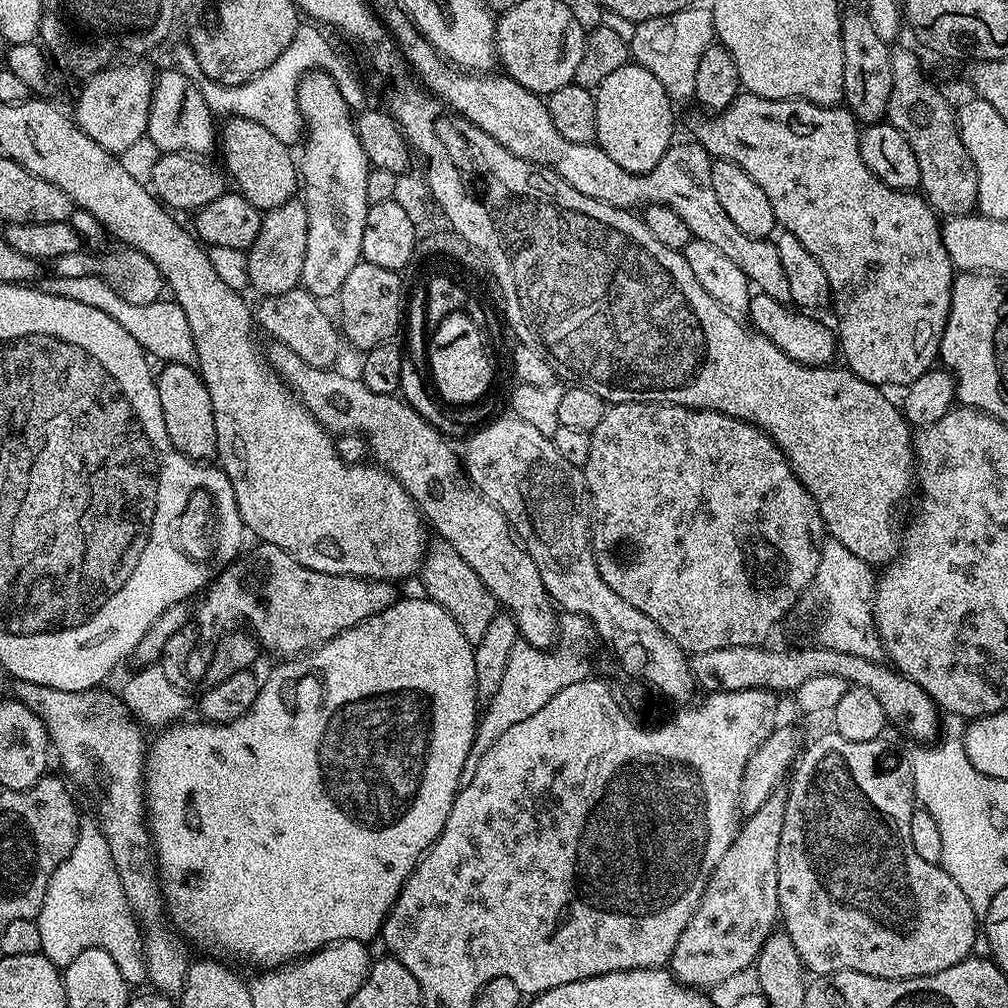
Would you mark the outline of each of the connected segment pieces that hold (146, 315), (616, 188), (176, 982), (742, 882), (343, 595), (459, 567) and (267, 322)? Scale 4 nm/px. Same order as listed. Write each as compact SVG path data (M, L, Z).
M88 273L78 278L62 278L55 274L39 277L36 287L40 292L50 294L51 297L68 298L82 305L101 310L116 322L136 342L141 349L153 359L158 358L163 363L190 365L195 367L197 351L194 350L194 338L190 331L189 322L185 311L174 300L166 301L166 298L156 300L154 303L136 304L122 298L115 288L99 275Z
M393 6L389 10L388 16L386 15L386 28L392 33L409 69L418 77L419 83L436 99L443 100L453 112L459 112L470 122L474 122L474 126L486 130L486 134L490 134L499 144L506 146L506 150L510 150L523 160L530 161L531 164L543 164L544 167L556 172L570 186L574 186L574 190L578 190L578 194L586 194L586 198L606 202L615 208L632 210L637 207L635 204L640 204L639 206L650 204L670 206L688 223L688 228L695 239L710 242L710 246L718 246L718 250L722 250L722 254L726 254L726 258L731 258L738 265L738 270L742 270L742 274L746 274L749 281L759 291L765 292L776 300L791 301L790 282L786 282L786 270L782 270L782 258L778 258L775 243L768 238L742 234L742 230L738 230L738 226L734 226L730 214L726 214L726 210L722 210L722 202L718 202L718 194L714 194L714 182L712 181L714 160L709 156L703 144L699 142L691 142L692 144L673 143L672 147L666 150L666 154L662 154L662 162L658 162L658 166L654 170L627 172L622 170L622 166L618 166L618 162L614 162L614 158L610 158L610 154L606 154L595 143L566 142L566 138L562 138L562 134L558 134L554 122L550 122L547 103L539 95L524 89L518 82L512 80L511 76L507 74L500 74L500 76L469 74L467 71L459 70L446 63L436 55L432 43L425 40L420 31L413 26L412 21L408 19L407 12L399 7Z
M16 680L14 686L16 686L16 692L14 692L15 699L19 700L21 704L25 704L25 706L46 726L51 747L55 749L55 751L56 748L60 751L60 760L64 763L65 770L68 771L78 783L89 784L90 787L97 788L97 790L100 791L100 816L98 815L98 823L102 830L102 834L106 838L106 846L110 846L110 858L114 858L114 870L118 870L118 882L122 882L122 894L126 894L126 902L132 907L132 912L135 914L140 926L140 945L144 948L144 962L146 964L146 974L148 975L147 983L162 996L169 998L179 997L180 992L184 988L184 978L188 972L190 960L184 957L183 950L160 929L164 924L165 917L162 915L161 905L159 908L159 906L155 904L155 900L157 899L159 901L161 899L162 884L158 879L158 861L154 855L154 845L150 837L150 830L146 825L146 790L142 785L142 777L146 772L146 740L144 744L144 736L140 733L140 729L142 729L141 725L137 723L131 712L129 712L123 699L121 699L119 695L116 697L112 692L100 692L104 690L71 692L70 690L58 690L57 688L42 686L41 684L26 682L25 680Z
M781 786L775 788L766 802L762 802L762 806L758 806L758 810L754 815L747 817L743 824L739 827L737 836L730 846L730 850L726 852L722 862L718 864L715 874L708 883L708 888L704 892L702 902L698 906L698 910L692 916L688 923L688 928L682 930L682 938L678 938L678 946L674 946L672 951L672 958L670 961L670 971L676 977L679 983L683 984L686 988L695 988L697 990L709 990L708 988L716 988L719 984L727 982L731 976L739 974L743 968L751 969L757 961L757 956L763 948L763 944L767 942L769 936L773 934L775 922L777 924L778 917L780 916L780 903L778 902L778 882L776 881L776 859L778 858L778 842L782 838L782 822L786 818L786 802L788 801L788 788Z
M261 543L256 552L256 560L264 567L268 577L264 580L264 592L262 599L252 604L252 616L260 620L260 630L255 633L255 639L259 647L264 648L276 658L299 658L320 647L328 640L332 640L338 634L358 626L363 620L369 620L374 614L386 610L391 604L396 603L398 593L397 585L387 580L367 580L361 576L331 576L322 574L318 570L310 570L302 566L286 550L282 550L273 544Z
M439 538L433 541L433 544L431 541L427 545L424 562L418 573L418 580L424 583L423 595L438 606L442 606L442 610L446 610L450 618L454 618L458 630L462 630L469 644L475 646L489 629L491 620L497 615L498 605L490 590L486 590L482 578L478 578L478 574L474 574L474 570L466 566L466 562L460 557L458 550L454 550L454 546Z
M303 286L294 290L286 290L286 294L265 296L259 301L260 309L254 312L254 320L272 335L271 339L282 346L290 346L302 362L315 368L332 368L335 360L340 356L342 333L337 321L332 320L324 313L324 308L319 299L311 296Z

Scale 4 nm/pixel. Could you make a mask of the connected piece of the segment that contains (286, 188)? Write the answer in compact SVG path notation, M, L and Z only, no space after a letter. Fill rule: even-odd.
M234 116L225 121L224 128L222 124L218 132L218 148L224 151L227 175L236 179L235 187L240 195L261 210L290 202L298 192L298 160L292 157L293 149L278 142L266 126L258 126L250 118Z

